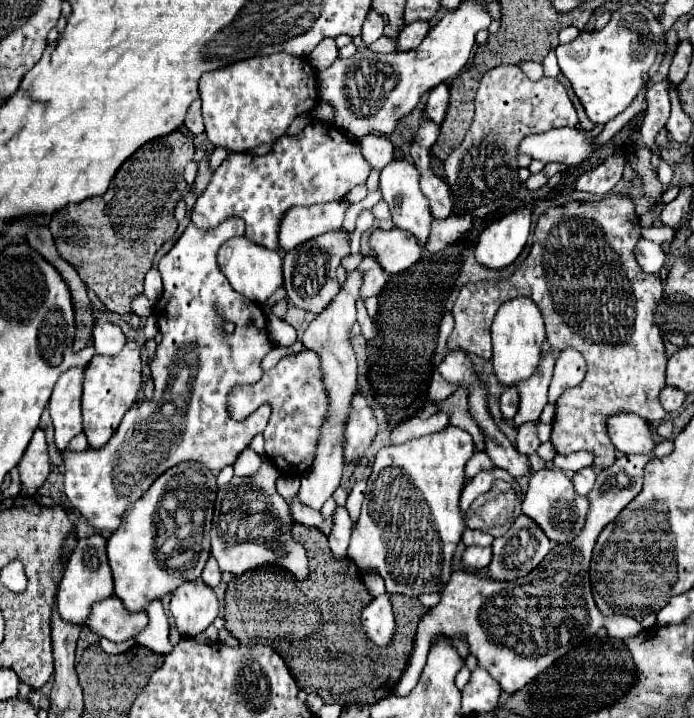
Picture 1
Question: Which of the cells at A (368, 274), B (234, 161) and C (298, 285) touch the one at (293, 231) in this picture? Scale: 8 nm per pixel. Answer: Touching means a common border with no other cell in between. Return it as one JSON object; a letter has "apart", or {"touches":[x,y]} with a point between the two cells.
{"A":"apart","B":{"touches":[300,206]},"C":{"touches":[312,237]}}

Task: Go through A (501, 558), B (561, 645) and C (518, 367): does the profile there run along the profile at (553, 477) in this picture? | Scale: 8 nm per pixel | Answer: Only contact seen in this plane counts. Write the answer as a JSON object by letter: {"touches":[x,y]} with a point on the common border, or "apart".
{"A":{"touches":[538,526]},"B":{"touches":[581,529]},"C":"apart"}

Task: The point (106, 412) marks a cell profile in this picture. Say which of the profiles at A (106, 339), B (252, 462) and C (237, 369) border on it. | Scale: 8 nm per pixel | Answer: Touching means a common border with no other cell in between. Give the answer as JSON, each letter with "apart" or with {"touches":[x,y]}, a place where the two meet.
{"A":{"touches":[114,354]},"B":"apart","C":{"touches":[116,428]}}

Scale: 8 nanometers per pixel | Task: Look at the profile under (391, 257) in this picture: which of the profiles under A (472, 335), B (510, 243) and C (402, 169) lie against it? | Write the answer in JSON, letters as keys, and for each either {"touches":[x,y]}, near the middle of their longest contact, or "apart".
{"A":"apart","B":"apart","C":{"touches":[412,235]}}

